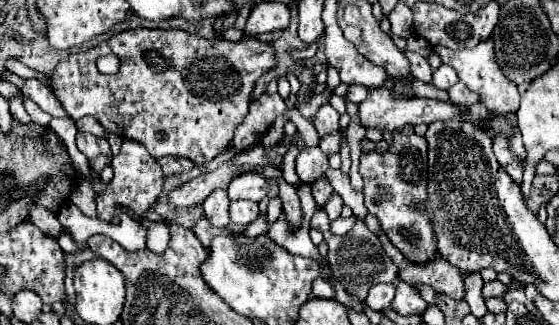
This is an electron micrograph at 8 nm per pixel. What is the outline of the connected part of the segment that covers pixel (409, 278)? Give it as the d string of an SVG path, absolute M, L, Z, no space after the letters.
M435 257L423 265L409 263L409 267L403 267L397 277L399 281L405 281L413 287L431 285L437 293L445 293L453 299L465 297L465 287L459 269L453 269L453 265L447 265L447 261L443 261L441 257Z

